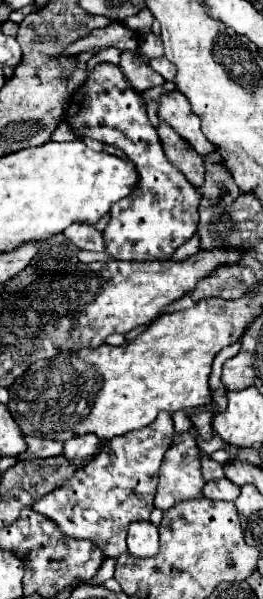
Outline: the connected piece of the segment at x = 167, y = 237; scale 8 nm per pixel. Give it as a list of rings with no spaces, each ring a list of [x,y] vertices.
[[[97,64],[83,86],[71,96],[65,124],[77,138],[91,138],[121,148],[137,166],[139,188],[121,202],[111,204],[111,220],[103,232],[105,252],[113,260],[167,260],[185,244],[199,224],[199,192],[163,154],[157,130],[149,124],[141,94],[131,92],[121,68]]]

